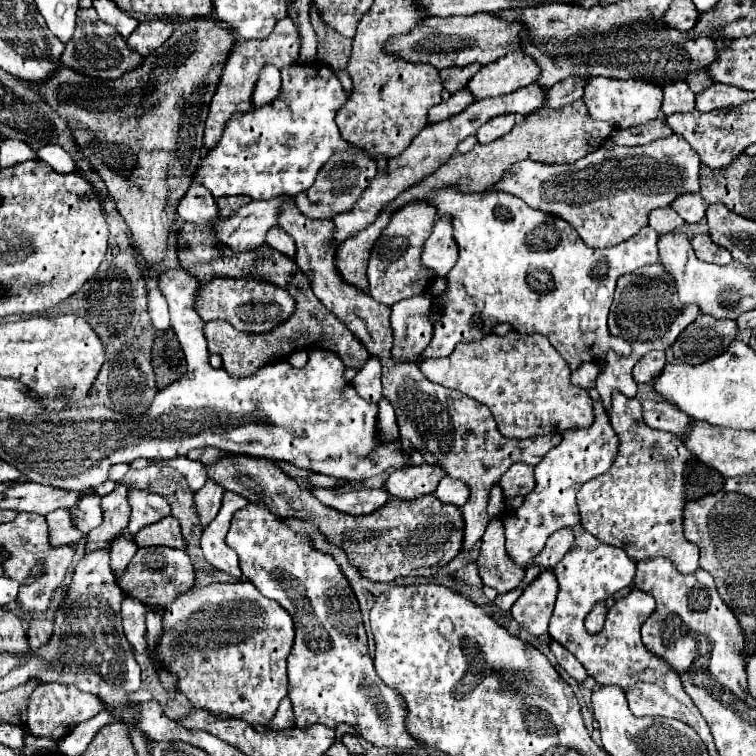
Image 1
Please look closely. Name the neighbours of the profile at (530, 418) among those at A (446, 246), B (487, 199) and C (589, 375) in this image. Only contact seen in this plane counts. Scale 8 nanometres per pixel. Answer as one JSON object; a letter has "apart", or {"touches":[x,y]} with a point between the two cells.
{"A":"apart","B":{"touches":[549,343]},"C":{"touches":[574,383]}}

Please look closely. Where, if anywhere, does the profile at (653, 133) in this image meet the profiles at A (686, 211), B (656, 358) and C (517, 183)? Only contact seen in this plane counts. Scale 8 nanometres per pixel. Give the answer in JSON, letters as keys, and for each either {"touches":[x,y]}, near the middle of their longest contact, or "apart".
{"A":"apart","B":"apart","C":{"touches":[644,144]}}

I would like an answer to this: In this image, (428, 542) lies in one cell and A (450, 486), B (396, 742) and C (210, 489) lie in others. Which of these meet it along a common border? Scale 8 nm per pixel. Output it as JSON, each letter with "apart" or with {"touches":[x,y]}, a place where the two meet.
{"A":{"touches":[445,503]},"B":{"touches":[269,509]},"C":{"touches":[217,483]}}

